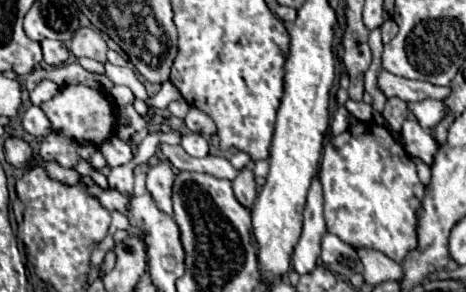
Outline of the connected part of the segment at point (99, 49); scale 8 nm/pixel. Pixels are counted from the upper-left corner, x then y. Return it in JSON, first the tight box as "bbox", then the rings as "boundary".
{"bbox":[70,28,108,62],"boundary":[[[80,28],[72,42],[70,42],[70,52],[76,56],[76,58],[82,58],[82,56],[88,56],[88,58],[94,58],[98,62],[106,62],[106,52],[108,52],[108,44],[106,40],[100,36],[98,30],[94,28]]]}

